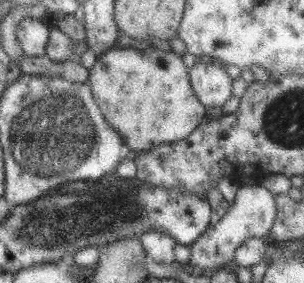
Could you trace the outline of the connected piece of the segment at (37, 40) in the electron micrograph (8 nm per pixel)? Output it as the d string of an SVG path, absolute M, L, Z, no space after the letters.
M34 18L22 20L17 28L17 39L25 56L44 56L50 31L49 21Z

